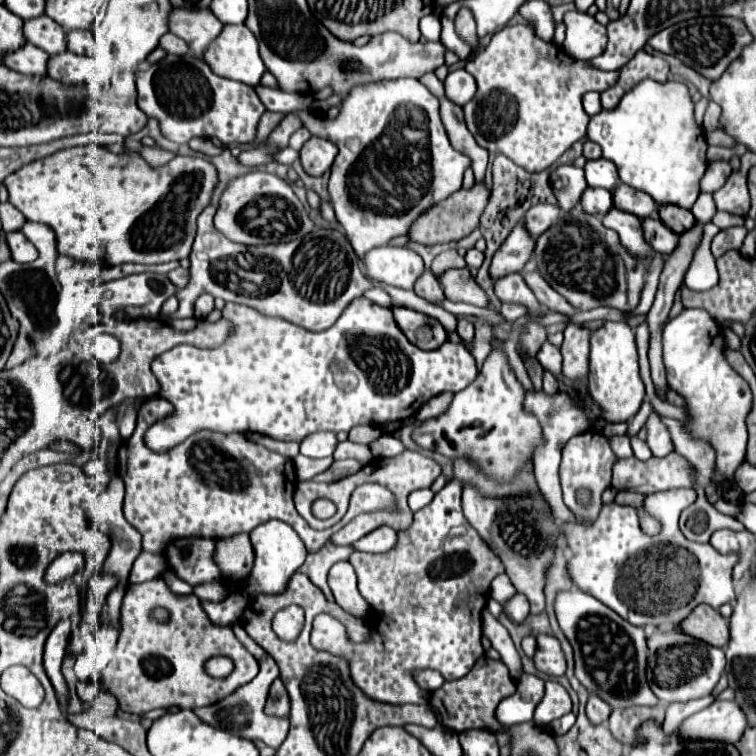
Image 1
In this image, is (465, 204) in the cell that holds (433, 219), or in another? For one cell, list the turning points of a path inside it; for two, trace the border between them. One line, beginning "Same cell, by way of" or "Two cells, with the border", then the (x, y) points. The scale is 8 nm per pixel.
Same cell, by way of (450, 218)

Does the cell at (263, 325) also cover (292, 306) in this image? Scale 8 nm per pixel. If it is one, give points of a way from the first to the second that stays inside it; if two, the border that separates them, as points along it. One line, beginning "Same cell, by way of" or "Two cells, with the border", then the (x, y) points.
Two cells, with the border (226, 303), (244, 304), (267, 316), (281, 317), (307, 330), (322, 332), (337, 322), (339, 316), (341, 316), (345, 308), (353, 300), (363, 296)

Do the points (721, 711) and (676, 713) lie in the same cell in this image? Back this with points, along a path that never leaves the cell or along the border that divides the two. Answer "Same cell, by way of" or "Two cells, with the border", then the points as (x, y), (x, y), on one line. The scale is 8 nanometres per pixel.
Two cells, with the border (676, 733), (677, 728), (683, 723), (685, 718), (689, 718), (689, 716), (704, 710), (707, 706), (713, 704), (715, 699)

